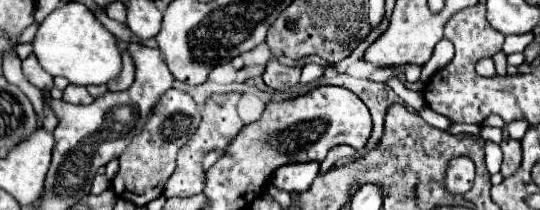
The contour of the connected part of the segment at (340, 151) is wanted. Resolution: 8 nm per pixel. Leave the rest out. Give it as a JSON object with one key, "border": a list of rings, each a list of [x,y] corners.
{"border":[[[345,144],[335,146],[333,150],[329,150],[327,158],[321,162],[321,172],[327,172],[340,158],[355,156],[355,154],[357,154],[357,150],[351,146],[345,146]]]}

